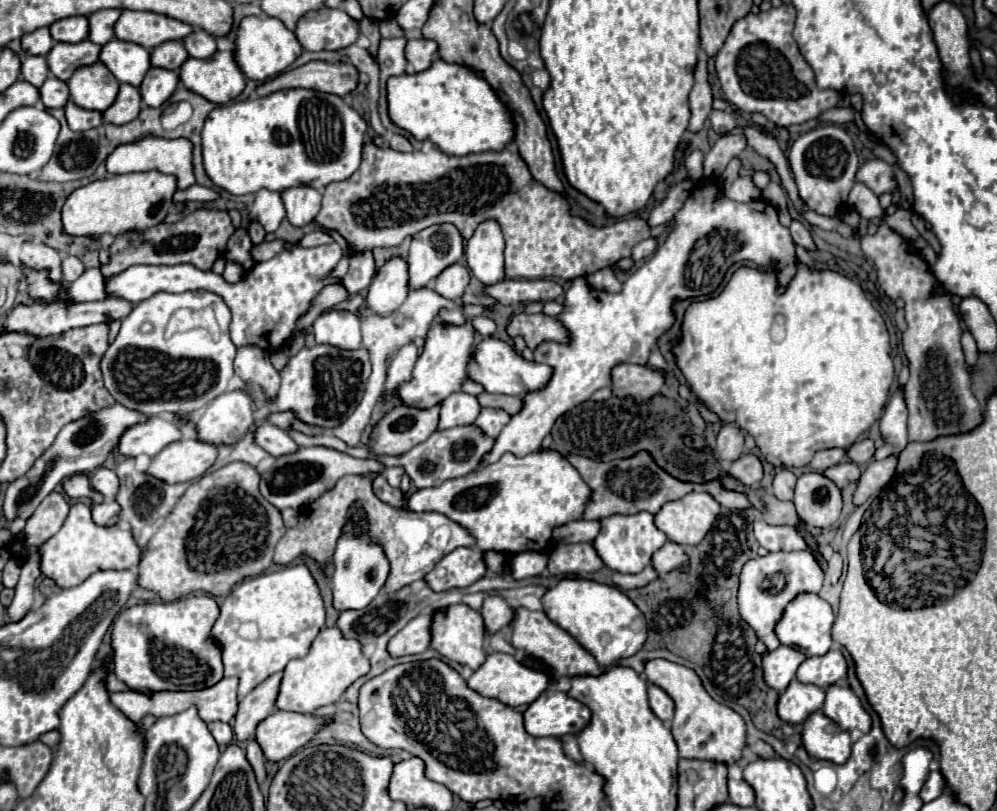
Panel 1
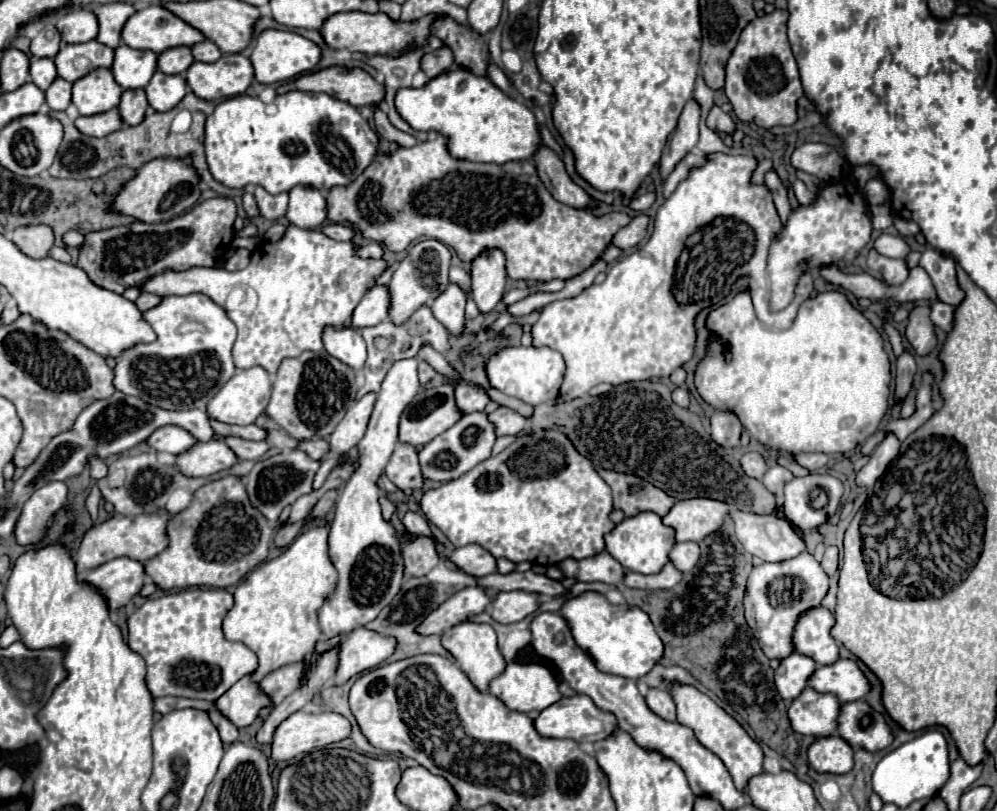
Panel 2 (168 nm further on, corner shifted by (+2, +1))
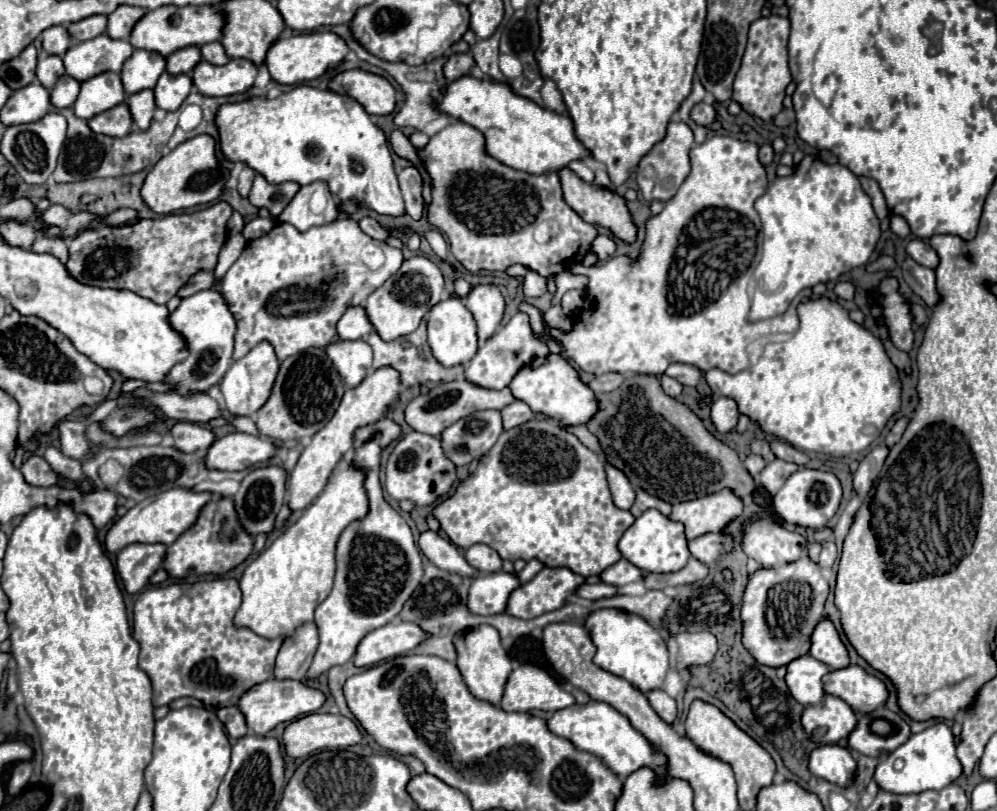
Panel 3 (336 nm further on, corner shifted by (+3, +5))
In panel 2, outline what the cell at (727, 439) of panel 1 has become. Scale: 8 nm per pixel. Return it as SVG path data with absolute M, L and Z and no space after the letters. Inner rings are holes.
M715 410L711 416L711 438L723 448L735 448L741 436L741 422L729 410Z

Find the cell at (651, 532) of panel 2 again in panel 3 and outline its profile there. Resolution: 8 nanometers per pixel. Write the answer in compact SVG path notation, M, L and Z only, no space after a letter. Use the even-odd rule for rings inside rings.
M646 510L636 522L624 532L624 536L618 542L620 554L634 566L646 572L674 572L680 570L688 558L688 546L686 546L684 526L680 522L672 522L670 518L662 516L658 510Z

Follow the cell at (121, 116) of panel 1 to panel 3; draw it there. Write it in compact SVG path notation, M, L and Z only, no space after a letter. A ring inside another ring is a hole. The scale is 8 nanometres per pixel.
M144 90L144 92L136 92L136 94L130 94L126 100L124 100L130 108L130 114L132 114L132 120L134 124L140 128L140 130L146 130L152 122L152 114L156 110L156 104L154 104L154 92L152 90Z

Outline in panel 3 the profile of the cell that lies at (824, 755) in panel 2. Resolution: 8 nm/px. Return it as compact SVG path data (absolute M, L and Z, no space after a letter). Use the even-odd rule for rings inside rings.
M826 744L812 750L808 768L818 778L824 778L838 786L850 786L854 782L856 762L848 748L840 744Z

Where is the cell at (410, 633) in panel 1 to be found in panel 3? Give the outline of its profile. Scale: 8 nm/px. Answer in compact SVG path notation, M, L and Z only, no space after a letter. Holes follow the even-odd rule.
M504 572L476 576L468 590L468 610L472 614L502 614L510 592L518 586L520 580Z

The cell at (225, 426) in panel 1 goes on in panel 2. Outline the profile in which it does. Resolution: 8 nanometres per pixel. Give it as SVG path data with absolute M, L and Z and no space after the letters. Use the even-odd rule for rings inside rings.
M253 366L247 370L237 370L237 374L213 396L213 400L207 406L207 414L209 418L215 418L227 424L247 426L247 424L253 424L255 418L265 412L269 398L271 398L271 374L265 368Z

